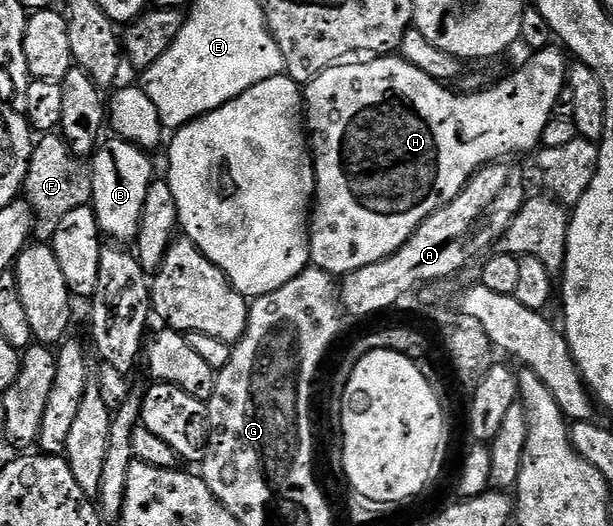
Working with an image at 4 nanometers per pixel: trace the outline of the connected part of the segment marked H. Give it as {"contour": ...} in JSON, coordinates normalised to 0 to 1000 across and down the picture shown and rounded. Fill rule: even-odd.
{"contour":[[[910,93],[873,99],[866,116],[801,169],[754,177],[739,177],[739,167],[705,150],[653,105],[553,120],[498,156],[496,243],[512,302],[506,504],[540,523],[563,523],[633,492],[672,454],[692,416],[737,386],[791,314],[832,302],[837,291],[876,285],[887,241],[904,221],[914,173],[927,162],[925,103]]]}

